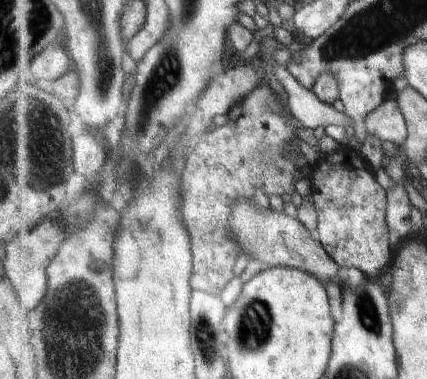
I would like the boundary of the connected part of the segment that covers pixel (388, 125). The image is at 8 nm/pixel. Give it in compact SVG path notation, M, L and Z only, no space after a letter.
M397 99L385 100L366 119L369 134L376 135L384 142L404 145L409 137L409 124Z

